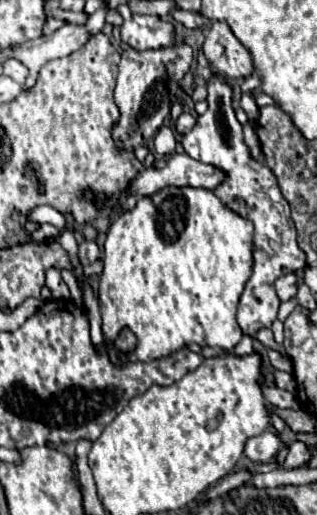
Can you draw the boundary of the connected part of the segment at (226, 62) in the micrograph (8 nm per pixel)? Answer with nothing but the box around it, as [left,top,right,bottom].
[203,21,255,79]

